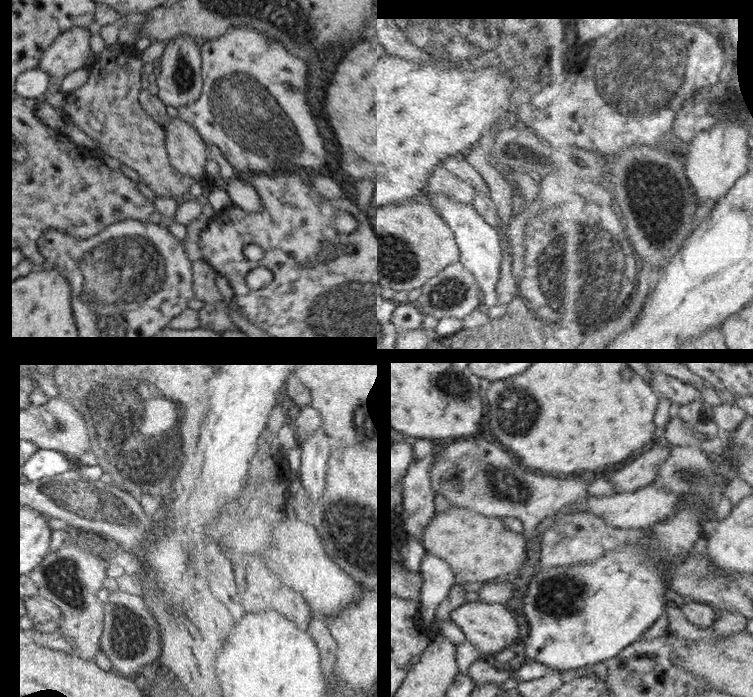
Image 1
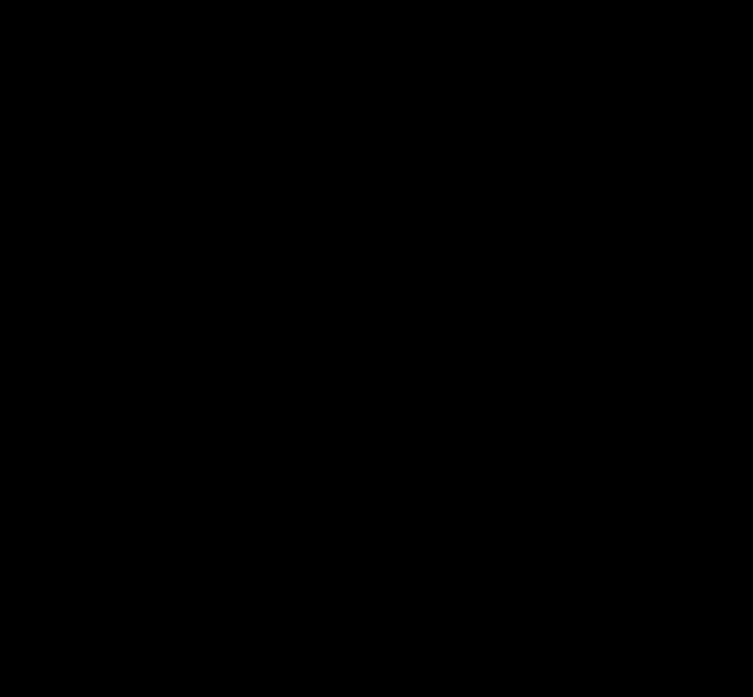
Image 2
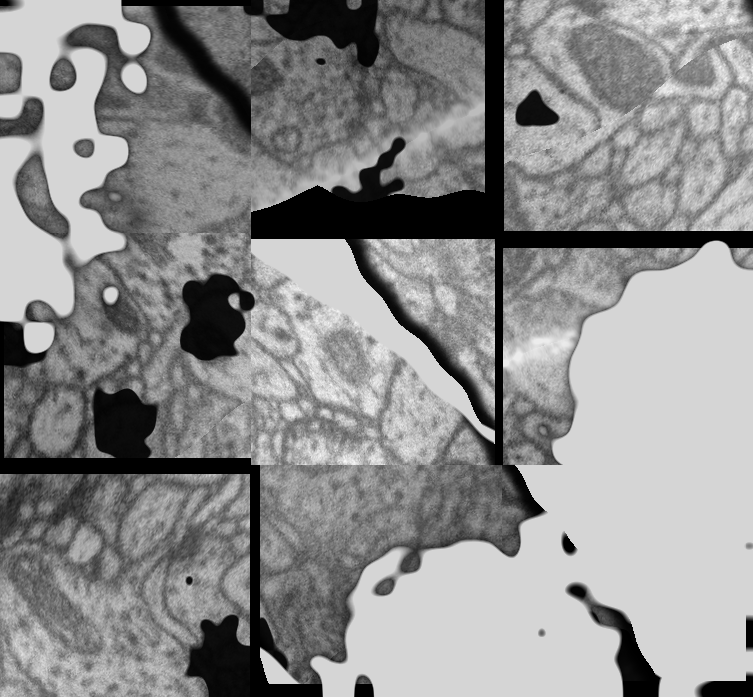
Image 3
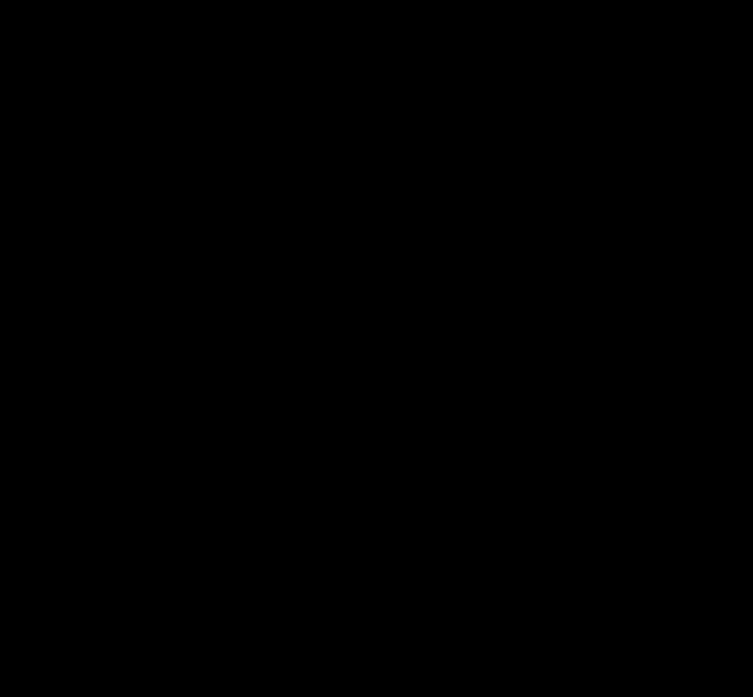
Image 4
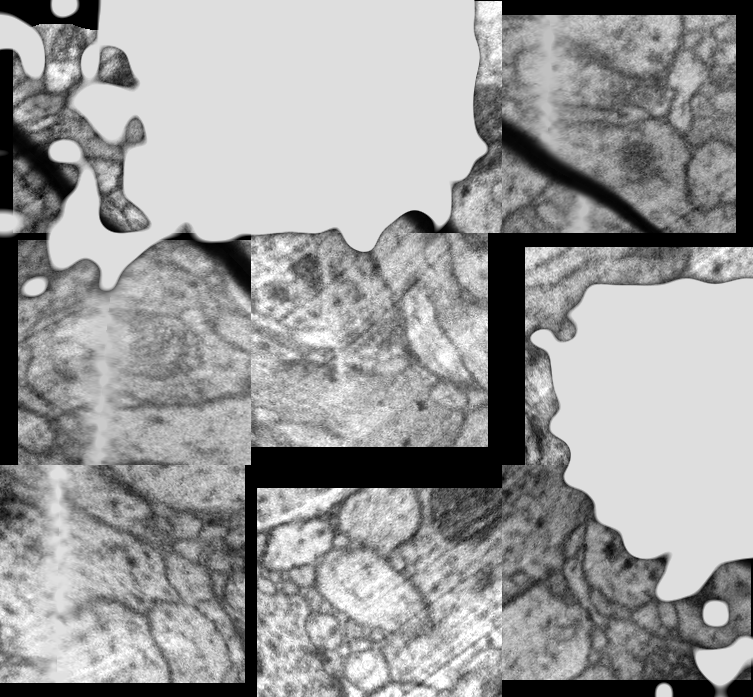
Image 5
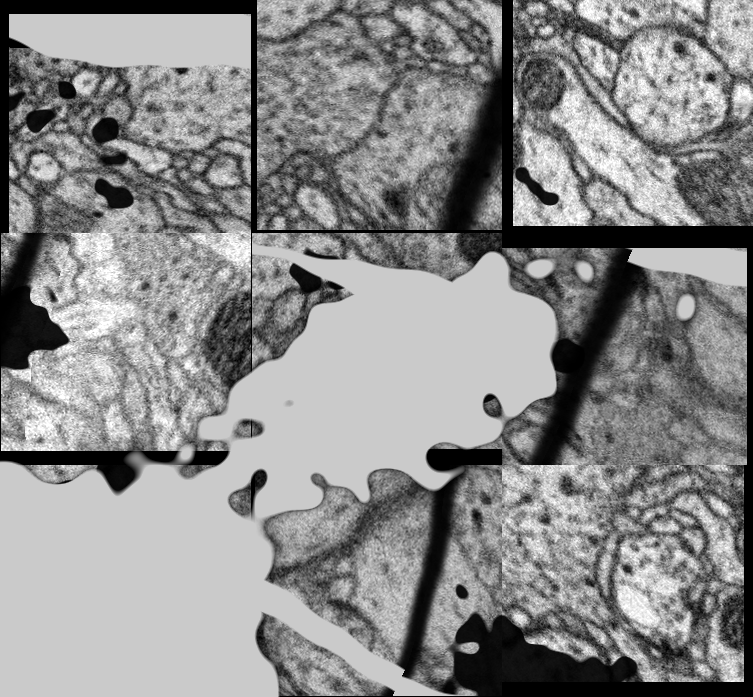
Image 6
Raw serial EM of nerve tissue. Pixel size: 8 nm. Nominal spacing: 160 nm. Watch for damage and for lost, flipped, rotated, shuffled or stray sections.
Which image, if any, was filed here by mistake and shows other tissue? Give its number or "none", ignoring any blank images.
none

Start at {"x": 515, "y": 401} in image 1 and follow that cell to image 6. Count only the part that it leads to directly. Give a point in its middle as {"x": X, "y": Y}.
{"x": 520, "y": 199}

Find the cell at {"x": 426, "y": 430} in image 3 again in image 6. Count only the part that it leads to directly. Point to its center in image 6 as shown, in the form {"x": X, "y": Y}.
{"x": 667, "y": 87}

